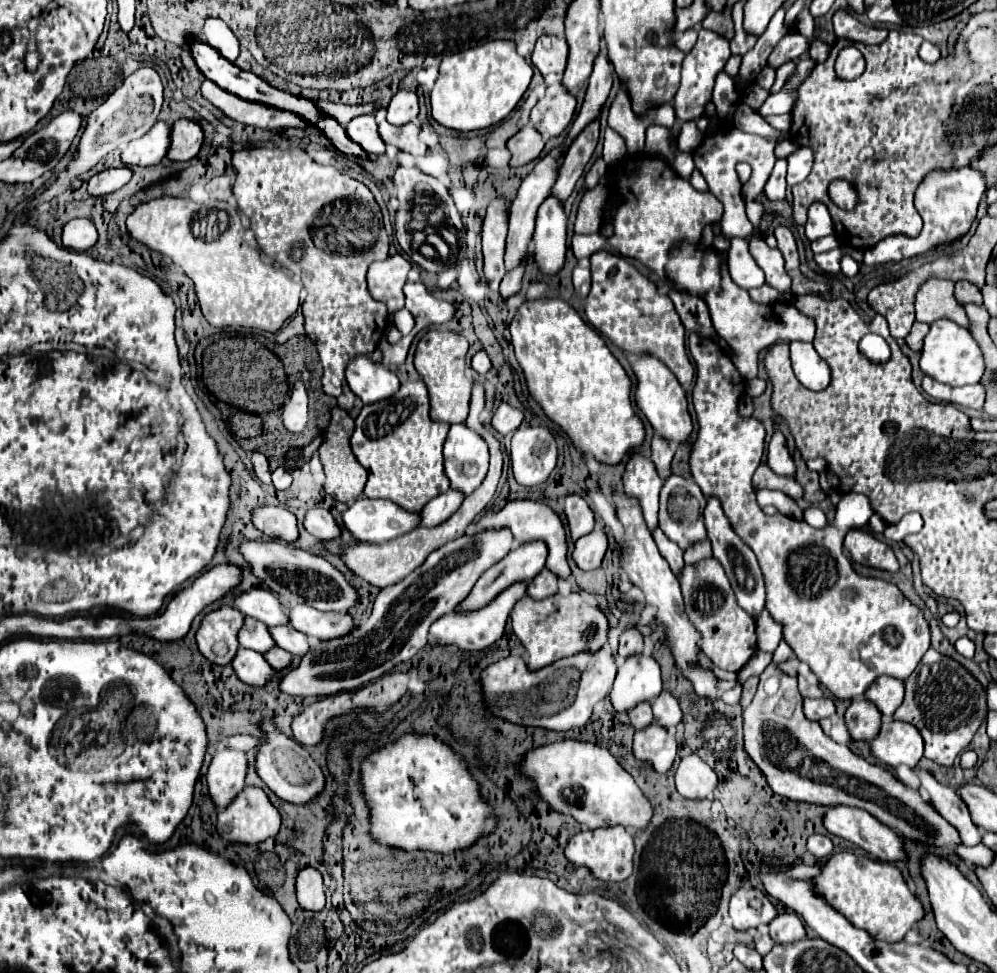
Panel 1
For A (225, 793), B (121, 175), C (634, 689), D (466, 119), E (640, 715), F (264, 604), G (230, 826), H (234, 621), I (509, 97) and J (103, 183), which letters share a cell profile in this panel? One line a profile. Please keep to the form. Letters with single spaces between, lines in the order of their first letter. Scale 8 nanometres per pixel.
A
B J
C
D I
E
F
G
H

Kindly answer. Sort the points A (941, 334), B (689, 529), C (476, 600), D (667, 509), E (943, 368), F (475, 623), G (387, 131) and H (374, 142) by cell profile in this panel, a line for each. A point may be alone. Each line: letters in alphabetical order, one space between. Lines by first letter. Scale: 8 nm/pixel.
A E
B D
C
F
G
H

